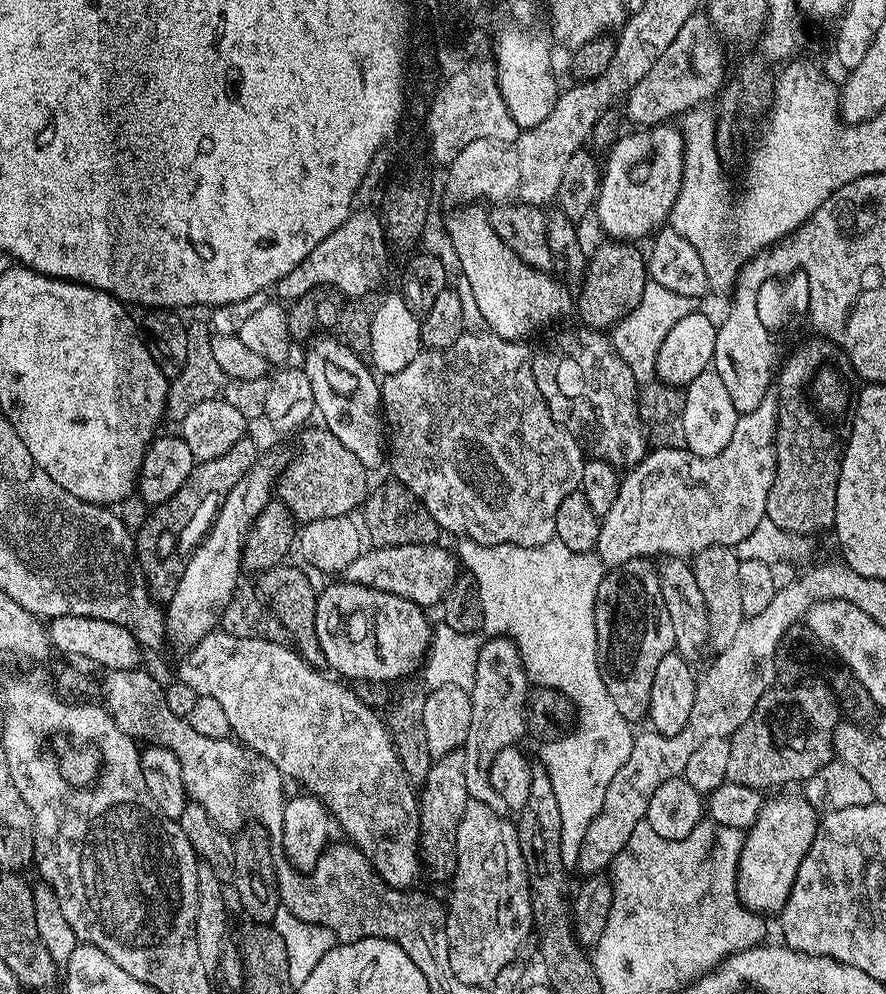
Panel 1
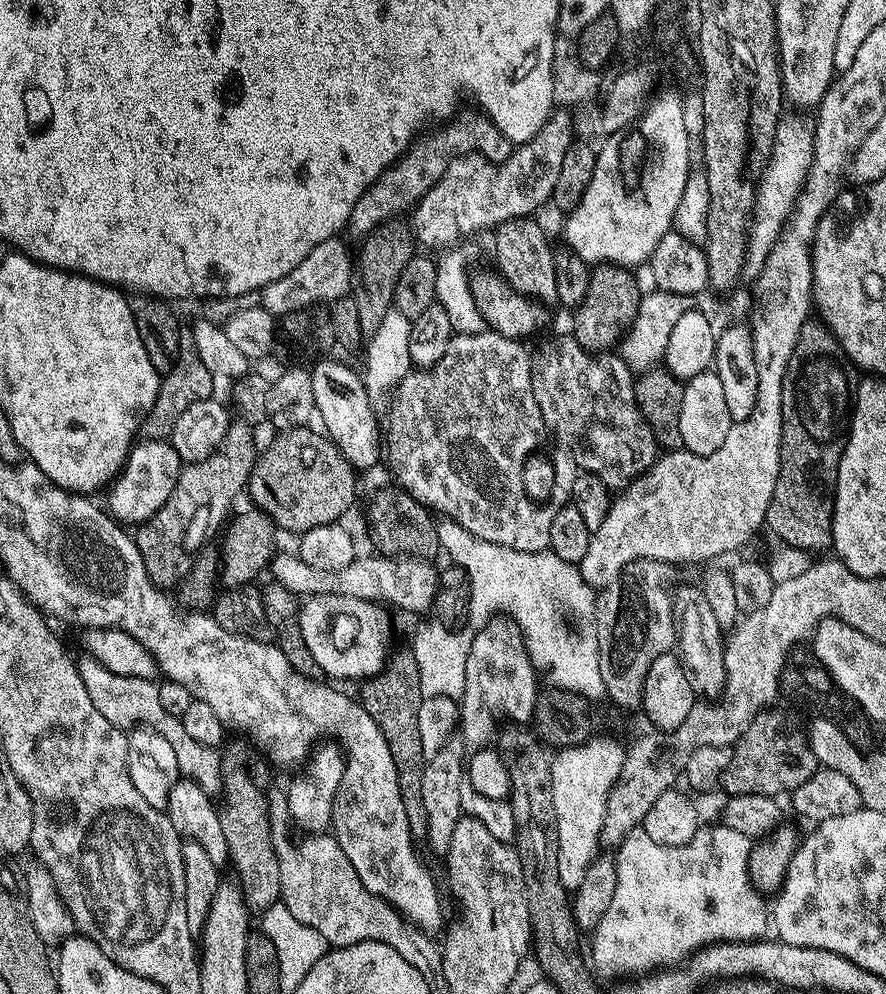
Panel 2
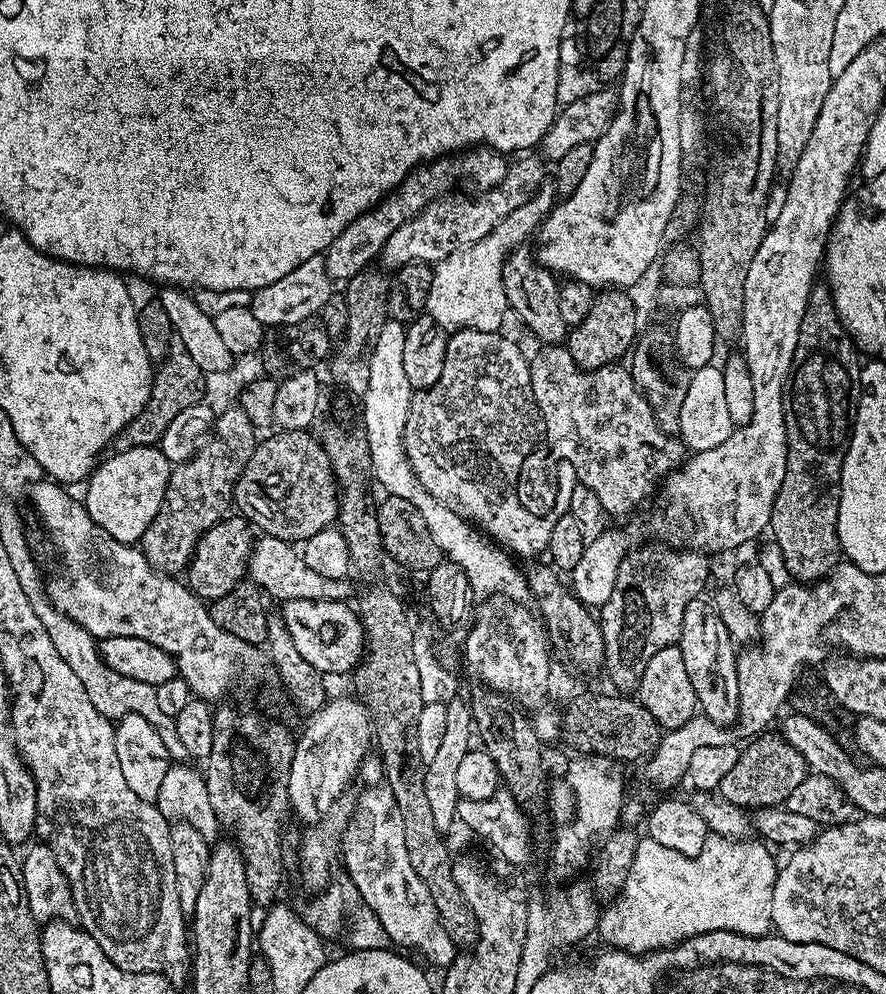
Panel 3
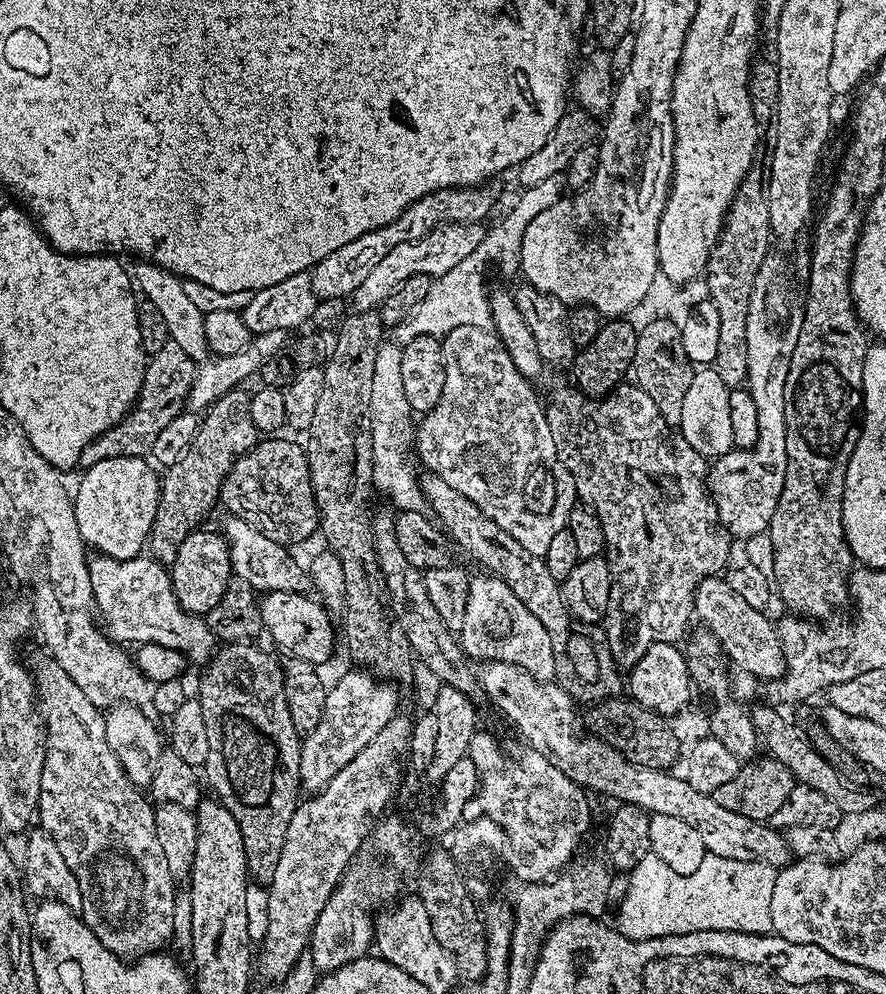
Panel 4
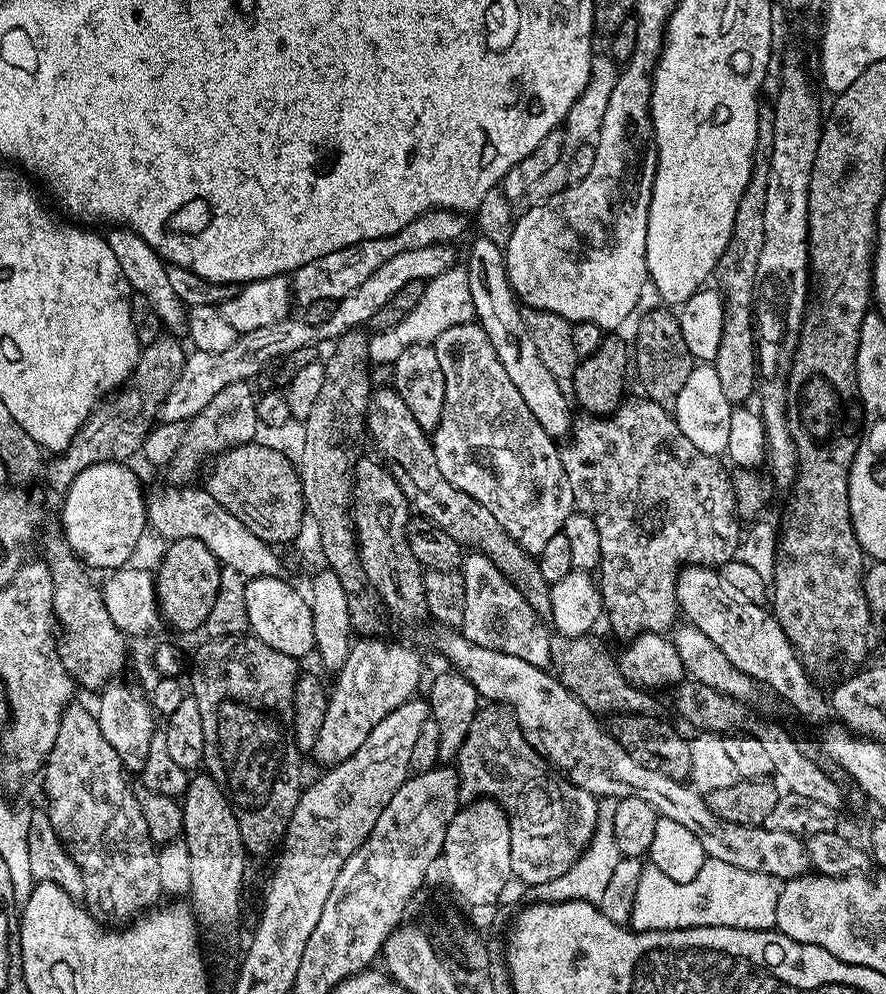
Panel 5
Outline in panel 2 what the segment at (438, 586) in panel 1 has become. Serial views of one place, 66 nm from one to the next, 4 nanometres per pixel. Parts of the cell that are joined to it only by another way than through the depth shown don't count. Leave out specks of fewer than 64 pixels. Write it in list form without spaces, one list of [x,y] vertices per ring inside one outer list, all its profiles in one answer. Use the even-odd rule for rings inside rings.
[[[282,550],[273,556],[270,573],[272,572],[271,577],[275,583],[282,585],[291,594],[304,598],[316,595],[344,595],[364,601],[382,601],[406,612],[424,612],[433,607],[440,572],[431,565],[431,561],[419,557],[375,555],[360,554],[349,566],[326,569],[307,566],[299,555],[288,554]]]

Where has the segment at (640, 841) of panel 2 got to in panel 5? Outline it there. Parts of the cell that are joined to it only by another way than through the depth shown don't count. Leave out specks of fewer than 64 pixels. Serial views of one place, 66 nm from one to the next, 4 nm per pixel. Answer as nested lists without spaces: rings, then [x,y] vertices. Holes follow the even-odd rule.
[[[705,859],[702,870],[687,884],[666,878],[662,870],[644,866],[634,897],[630,927],[634,932],[653,932],[726,924],[759,932],[772,930],[776,928],[781,887],[781,881],[770,874],[742,870],[742,866],[730,866],[730,862],[717,860]]]

